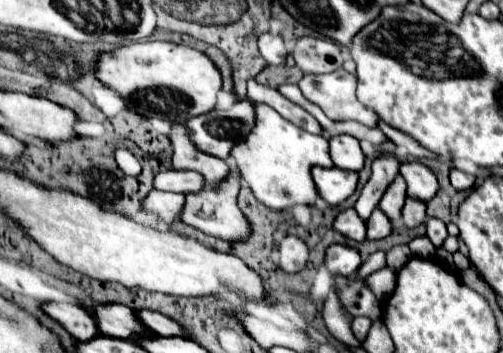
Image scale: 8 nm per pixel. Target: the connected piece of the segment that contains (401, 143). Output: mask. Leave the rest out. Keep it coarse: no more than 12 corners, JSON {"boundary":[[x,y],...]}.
{"boundary":[[379,119],[377,127],[395,143],[394,154],[406,158],[435,157],[407,133]]}

